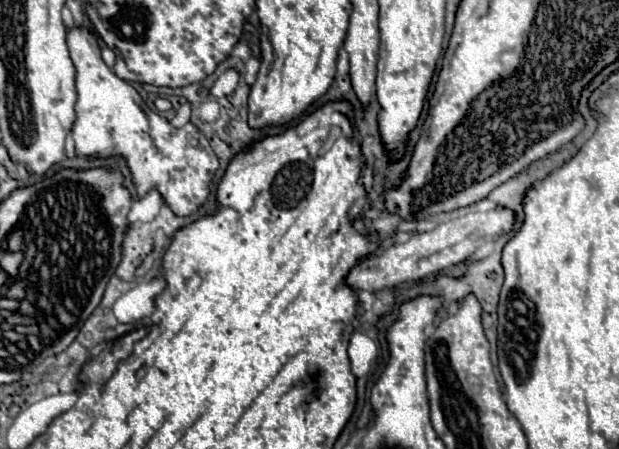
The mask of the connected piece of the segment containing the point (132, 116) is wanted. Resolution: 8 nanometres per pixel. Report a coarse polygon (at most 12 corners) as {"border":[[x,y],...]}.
{"border":[[70,28],[76,156],[124,158],[138,198],[176,216],[210,196],[218,158],[174,128]]}

